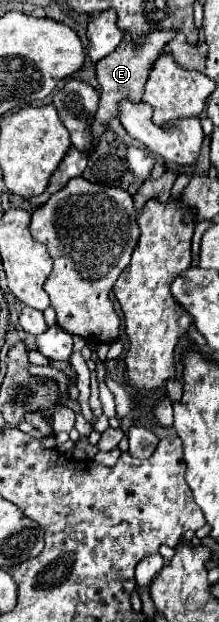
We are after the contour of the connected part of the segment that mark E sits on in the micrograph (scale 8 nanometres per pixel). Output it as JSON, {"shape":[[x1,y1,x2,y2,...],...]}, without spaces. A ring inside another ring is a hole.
{"shape":[[159,30,159,32,151,32,145,36,145,40,139,44,135,42,131,36,125,36,123,42,117,46,115,52,111,52,109,56,105,56,103,60,97,62,97,80,103,88,101,92,101,100,99,100,99,110,93,122,93,136,99,138,105,124,117,116,117,108,119,108,119,100,129,98,129,100,141,100,143,96,143,88,149,76,149,70,153,66,153,62,157,60,157,56,163,52,163,46,167,42,171,42,177,36,175,30]]}

